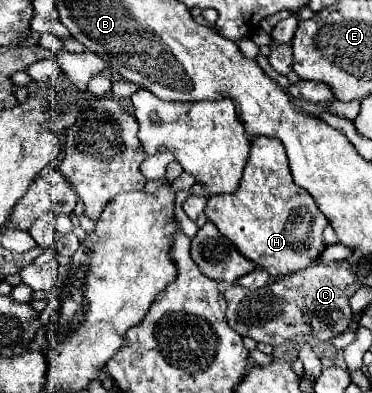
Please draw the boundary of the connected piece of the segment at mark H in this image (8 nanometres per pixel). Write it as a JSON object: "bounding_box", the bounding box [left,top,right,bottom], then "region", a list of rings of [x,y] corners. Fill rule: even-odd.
{"bounding_box":[205,136,329,276],"region":[[[257,136],[251,142],[251,152],[237,192],[211,196],[205,206],[205,216],[245,258],[275,276],[313,266],[325,246],[323,228],[329,224],[313,196],[293,182],[281,142],[267,136]]]}

